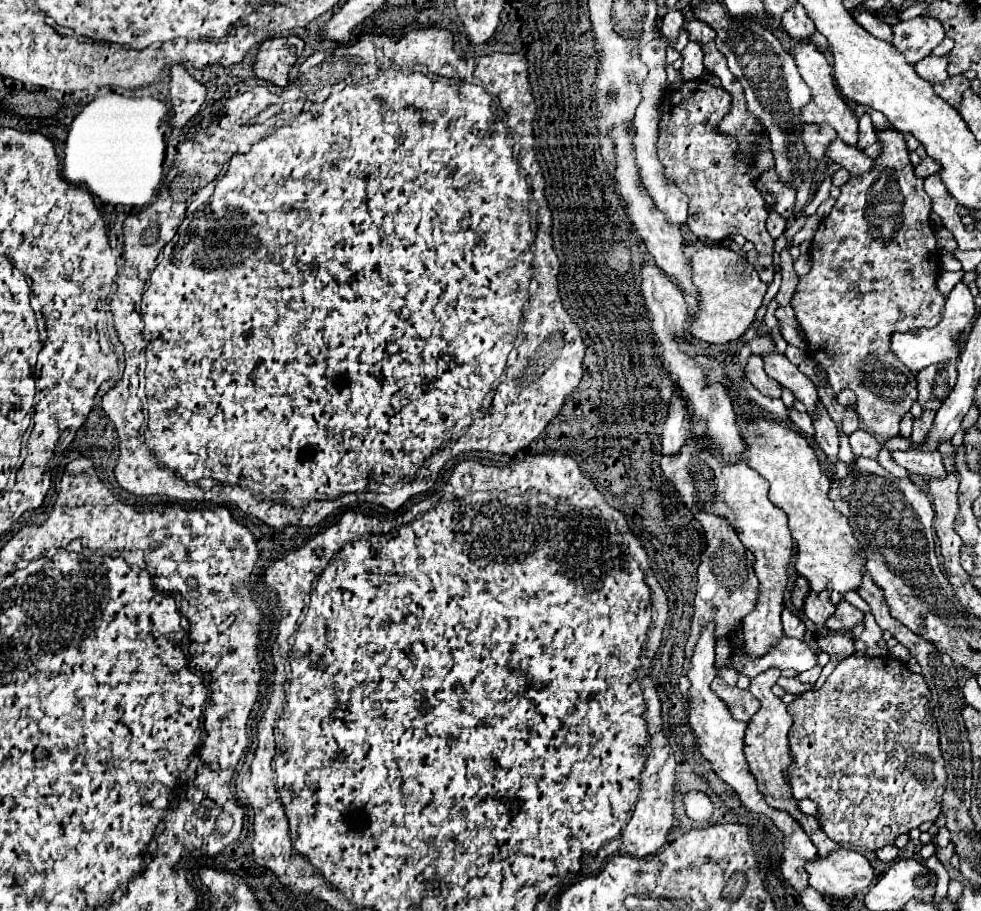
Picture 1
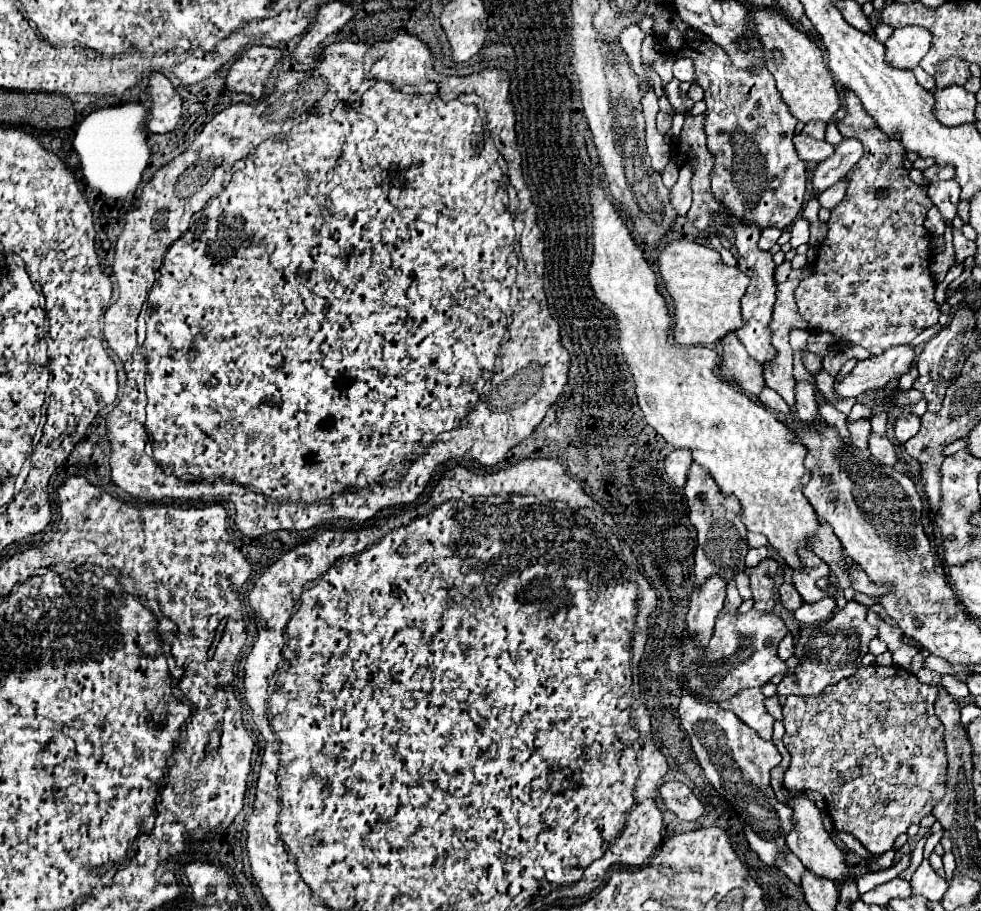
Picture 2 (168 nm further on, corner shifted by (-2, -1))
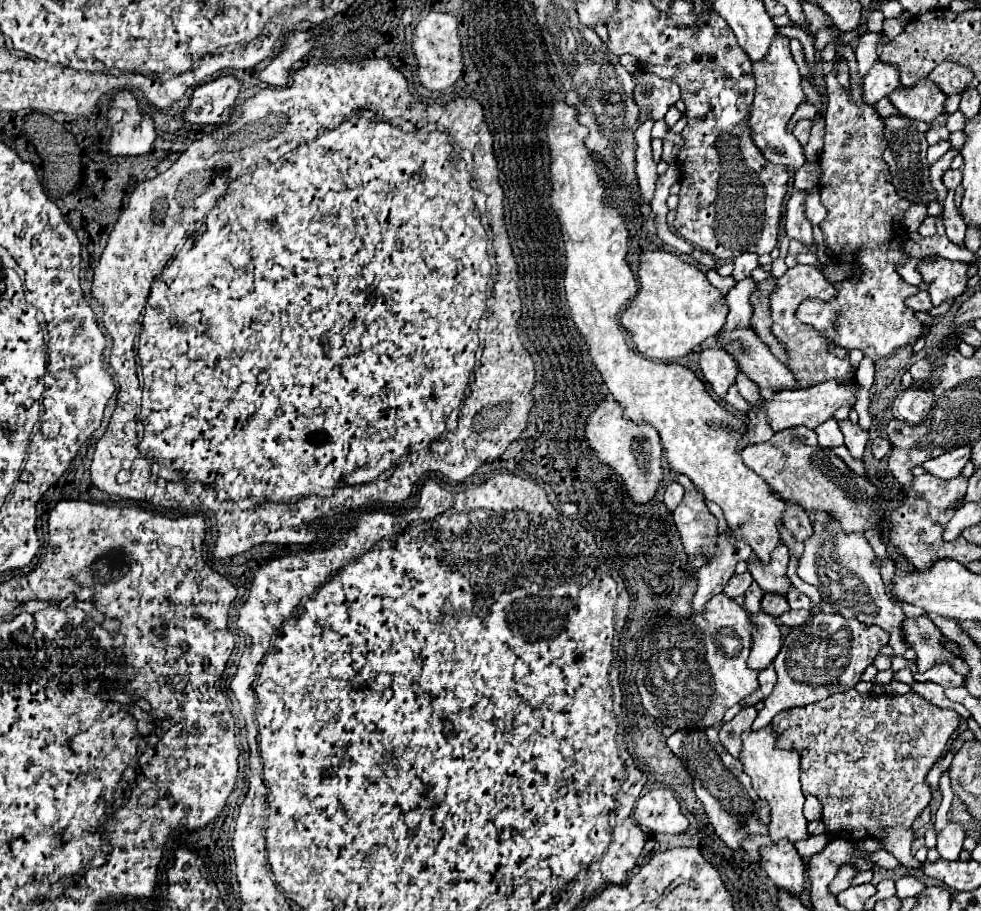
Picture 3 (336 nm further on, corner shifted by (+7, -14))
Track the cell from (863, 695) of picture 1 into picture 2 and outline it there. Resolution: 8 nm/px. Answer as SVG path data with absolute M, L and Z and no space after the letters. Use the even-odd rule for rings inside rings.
M868 665L868 667L860 667L852 677L848 677L848 679L840 679L838 683L834 683L834 685L830 685L830 687L826 687L820 695L816 695L816 697L794 697L794 695L790 695L788 699L786 699L786 705L782 707L782 713L784 713L784 727L786 727L786 735L784 735L784 745L786 745L786 749L788 749L788 753L792 755L792 761L790 761L790 767L786 769L786 773L784 773L784 785L786 785L786 789L788 791L796 791L796 789L810 789L810 791L818 791L824 799L826 799L826 809L828 809L828 813L830 813L830 817L832 817L832 823L834 823L834 829L836 831L842 831L842 833L848 833L848 835L852 835L852 837L856 837L868 851L872 851L872 853L876 853L876 855L880 855L880 853L886 853L888 849L892 849L892 845L894 845L894 841L896 841L896 837L900 835L900 833L906 833L906 829L912 825L912 823L920 823L920 819L922 817L926 817L926 815L930 815L932 813L932 809L936 807L934 803L938 803L938 799L942 799L942 795L944 795L944 791L946 791L946 751L944 751L944 727L942 727L942 723L938 721L938 717L934 715L934 699L936 699L936 695L932 697L932 701L930 701L930 685L926 685L926 683L920 683L916 677L914 677L914 673L910 673L910 671L906 671L906 669L902 669L902 667L898 667L898 665L888 665L888 667L884 667L884 665Z

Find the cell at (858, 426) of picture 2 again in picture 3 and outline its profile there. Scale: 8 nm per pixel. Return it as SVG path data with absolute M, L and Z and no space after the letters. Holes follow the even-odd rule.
M835 418L825 420L825 424L819 424L815 428L815 434L819 438L819 444L825 446L825 448L833 448L833 446L841 446L843 444L843 434L841 434Z

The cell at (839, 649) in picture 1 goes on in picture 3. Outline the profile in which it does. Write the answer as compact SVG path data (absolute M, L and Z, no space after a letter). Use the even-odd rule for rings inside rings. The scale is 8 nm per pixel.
M813 614L805 628L793 628L783 640L781 652L773 662L777 672L777 684L765 700L765 708L757 714L751 728L763 728L781 710L793 706L807 706L831 694L851 690L887 642L889 634L879 626L865 626L859 620L843 618L841 614Z

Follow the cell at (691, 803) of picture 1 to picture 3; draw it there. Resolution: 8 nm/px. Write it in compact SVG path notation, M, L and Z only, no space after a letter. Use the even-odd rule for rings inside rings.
M663 788L651 790L637 800L637 806L633 808L633 820L639 826L649 828L651 832L663 834L679 834L685 832L689 826L673 792Z

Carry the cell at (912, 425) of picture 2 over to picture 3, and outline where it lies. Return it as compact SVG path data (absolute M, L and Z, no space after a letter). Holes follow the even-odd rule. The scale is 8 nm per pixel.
M875 438L873 444L871 444L871 452L873 452L875 458L883 458L883 456L887 456L889 450L891 450L891 442L885 440L885 438Z

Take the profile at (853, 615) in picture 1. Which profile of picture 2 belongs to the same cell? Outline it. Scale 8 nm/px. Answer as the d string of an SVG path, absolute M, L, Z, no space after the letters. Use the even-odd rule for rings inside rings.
M826 597L826 599L820 599L820 601L812 603L812 605L804 603L800 609L794 611L794 617L800 623L816 625L816 623L826 623L826 619L830 619L830 615L834 615L834 611L836 611L836 599Z

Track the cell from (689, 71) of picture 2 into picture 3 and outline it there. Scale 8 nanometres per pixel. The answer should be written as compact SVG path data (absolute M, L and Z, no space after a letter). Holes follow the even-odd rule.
M635 72L633 82L633 100L639 106L637 124L643 124L645 120L661 120L679 100L679 86L673 80L663 80L649 72Z

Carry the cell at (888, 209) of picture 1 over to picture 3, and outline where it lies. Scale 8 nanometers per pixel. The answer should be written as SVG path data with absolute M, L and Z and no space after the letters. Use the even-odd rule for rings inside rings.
M837 40L835 52L837 62L849 62L851 86L849 92L845 92L845 88L837 84L837 66L833 66L833 70L825 76L827 126L825 148L819 156L819 192L821 204L827 208L827 218L819 226L831 256L837 258L839 254L839 260L853 268L853 276L835 284L837 296L831 302L805 300L797 310L797 318L815 326L827 338L837 340L841 348L859 348L867 358L881 360L893 356L899 346L915 342L923 332L915 312L905 306L905 298L913 296L919 288L909 286L895 272L895 264L907 258L907 254L901 250L901 236L905 236L901 220L909 208L909 202L895 192L889 168L881 158L887 144L883 138L883 120L873 106L861 104L855 52L841 40ZM833 320L837 320L837 326Z

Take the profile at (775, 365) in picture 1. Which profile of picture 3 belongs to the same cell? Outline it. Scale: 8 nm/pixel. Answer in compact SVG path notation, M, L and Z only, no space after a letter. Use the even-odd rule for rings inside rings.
M749 276L749 278L737 282L735 288L727 294L725 302L729 306L729 314L727 314L725 330L749 328L751 314L753 314L753 308L749 304L749 296L751 296L753 290L755 290L755 280Z

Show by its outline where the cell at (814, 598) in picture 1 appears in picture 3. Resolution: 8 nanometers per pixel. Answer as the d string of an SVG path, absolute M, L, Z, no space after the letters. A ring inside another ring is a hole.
M779 544L773 550L771 562L763 564L761 560L753 560L749 562L749 572L753 576L753 580L765 590L765 592L775 592L785 596L787 588L791 586L785 570L787 570L787 562L789 562L789 550L785 544Z

